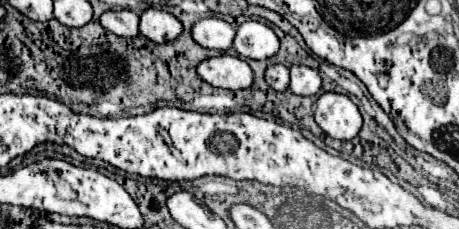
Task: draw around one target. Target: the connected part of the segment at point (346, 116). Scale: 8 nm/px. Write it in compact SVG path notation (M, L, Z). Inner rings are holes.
M324 92L314 108L316 124L332 138L352 140L362 128L358 106L344 94Z

